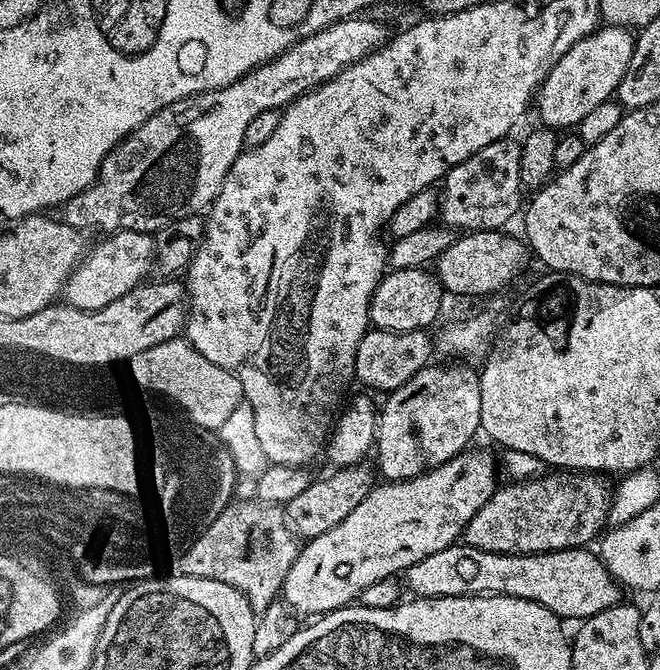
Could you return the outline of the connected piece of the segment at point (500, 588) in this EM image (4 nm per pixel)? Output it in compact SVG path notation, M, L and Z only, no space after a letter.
M463 542L452 544L422 562L414 562L406 573L409 593L425 596L513 596L546 606L565 621L583 622L610 606L621 603L621 585L617 584L599 555L587 547L567 548L525 556L507 556L478 550Z

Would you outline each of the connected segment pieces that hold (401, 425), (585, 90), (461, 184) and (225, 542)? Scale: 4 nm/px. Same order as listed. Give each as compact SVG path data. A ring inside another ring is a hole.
M429 364L428 366L424 367L422 370L418 372L418 374L414 374L410 381L404 382L402 386L395 389L395 391L389 393L383 400L385 400L384 404L381 403L380 411L378 414L378 425L377 425L377 436L376 436L376 443L374 445L374 454L378 456L378 466L376 465L377 471L381 472L383 479L387 481L394 481L394 480L409 480L410 477L416 477L420 473L429 472L431 469L436 469L440 465L444 465L446 462L450 460L452 457L456 457L458 453L465 451L471 444L469 444L472 438L479 433L480 424L481 424L481 410L482 410L482 402L481 402L481 386L480 386L480 376L479 373L473 368L470 369L466 366L435 366L435 364Z
M601 26L586 38L574 42L562 58L548 72L534 97L534 108L540 111L539 123L545 128L572 130L602 102L613 99L616 88L630 66L630 58L636 45L633 33L627 28Z
M505 138L490 142L490 146L482 146L478 154L466 158L466 162L458 162L458 166L444 175L439 194L439 219L447 227L465 233L503 229L504 223L522 208L520 144L512 141L512 138Z
M244 500L241 504L230 503L197 535L184 552L183 571L190 576L214 578L218 582L226 582L226 586L234 586L250 602L253 612L259 614L265 612L281 595L284 579L286 574L290 574L290 566L294 566L301 545L296 544L298 536L289 527L285 513L279 507L249 500Z

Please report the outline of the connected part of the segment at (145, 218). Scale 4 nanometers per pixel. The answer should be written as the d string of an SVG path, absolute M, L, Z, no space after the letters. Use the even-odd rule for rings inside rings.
M357 15L349 16L346 20L334 22L329 28L323 28L318 34L302 38L282 55L259 64L230 86L213 92L199 92L196 96L187 96L185 100L158 110L158 114L142 122L142 126L134 129L122 143L110 150L110 154L106 154L96 181L63 205L64 223L80 229L84 234L88 234L88 231L111 234L126 230L155 234L172 220L203 213L222 190L222 182L230 166L234 166L244 148L246 126L250 126L250 121L257 114L262 114L262 110L287 108L319 84L333 80L339 72L346 70L346 66L387 44L389 39L390 32L385 25L367 21Z

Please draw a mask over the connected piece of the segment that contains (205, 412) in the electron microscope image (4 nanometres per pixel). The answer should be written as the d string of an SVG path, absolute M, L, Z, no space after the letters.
M170 344L170 346L151 347L144 350L142 358L133 356L130 361L130 373L138 378L142 384L158 388L174 398L178 398L184 406L192 408L196 414L195 421L199 424L199 429L218 430L226 419L230 417L241 401L243 392L241 382L235 373L226 371L225 368L214 368L212 364L204 362L200 356L184 348L182 344Z

